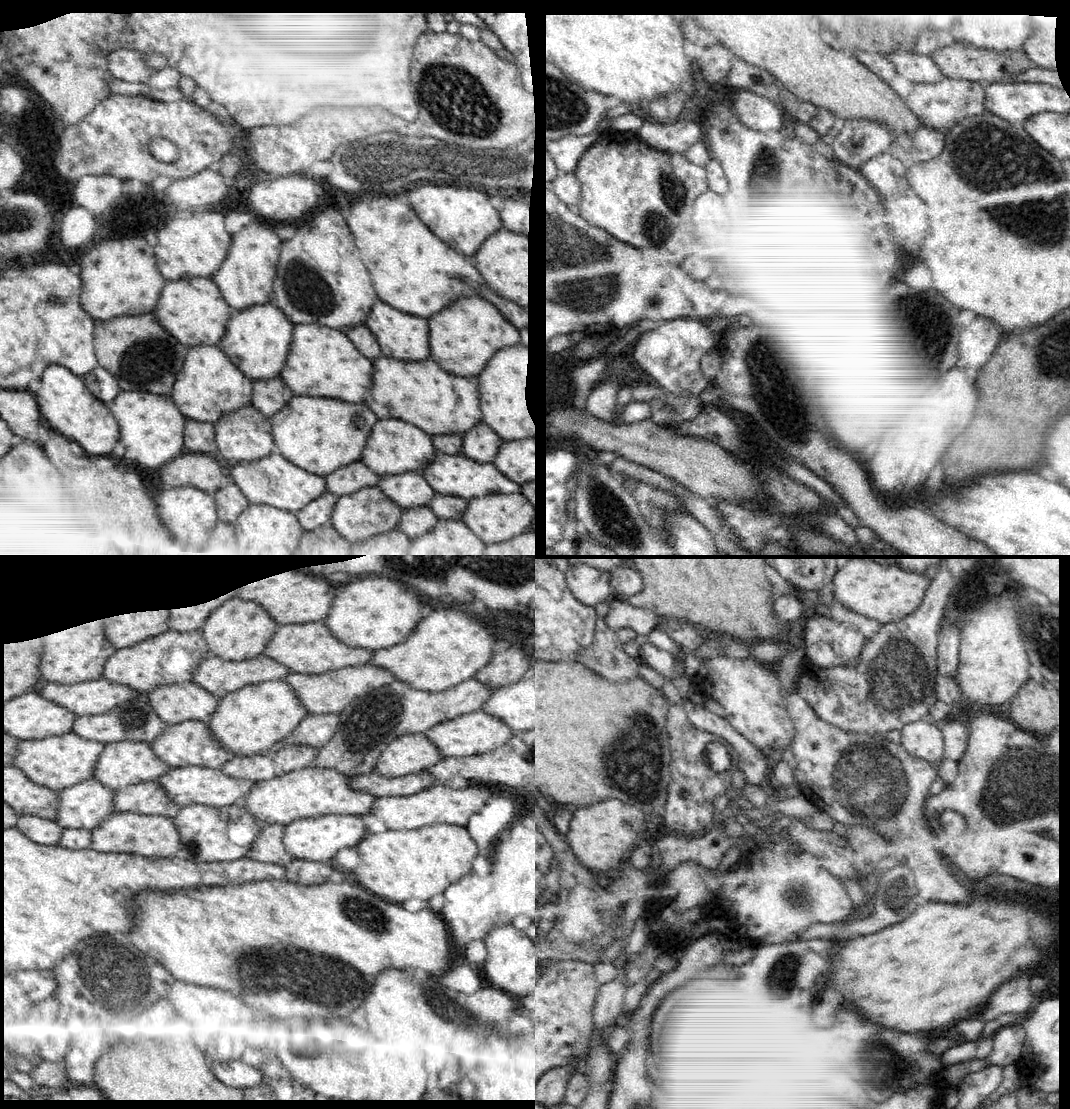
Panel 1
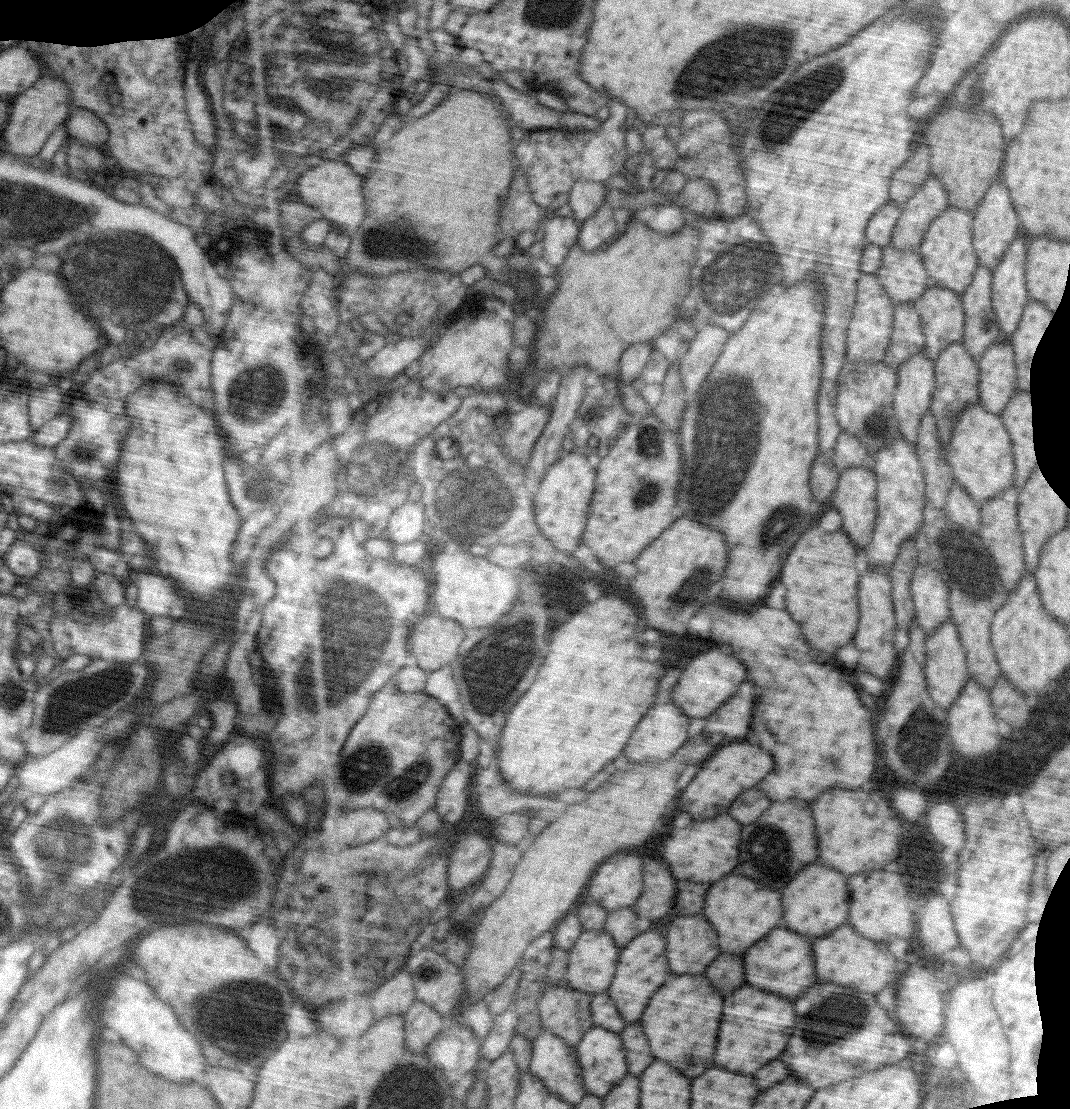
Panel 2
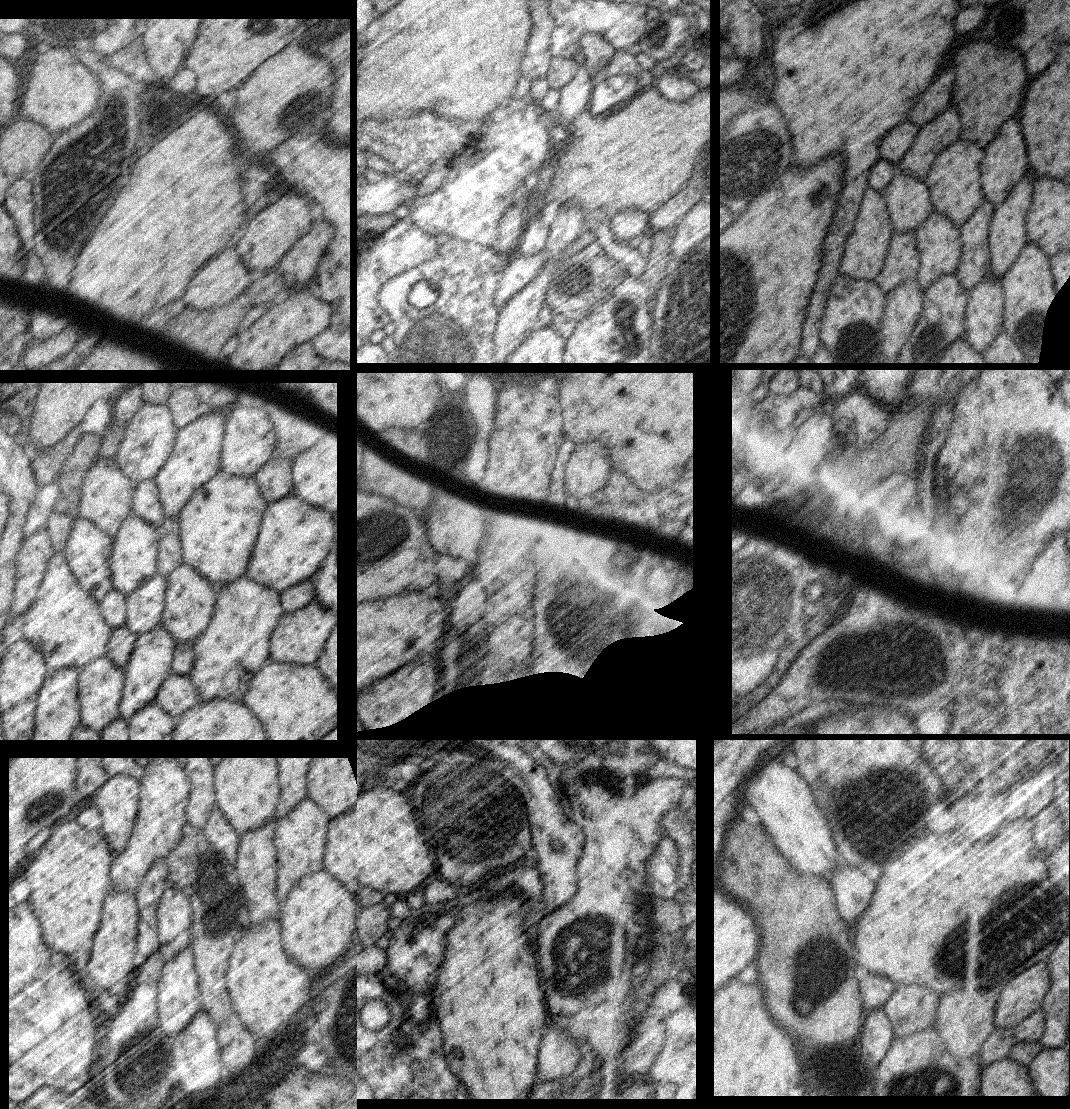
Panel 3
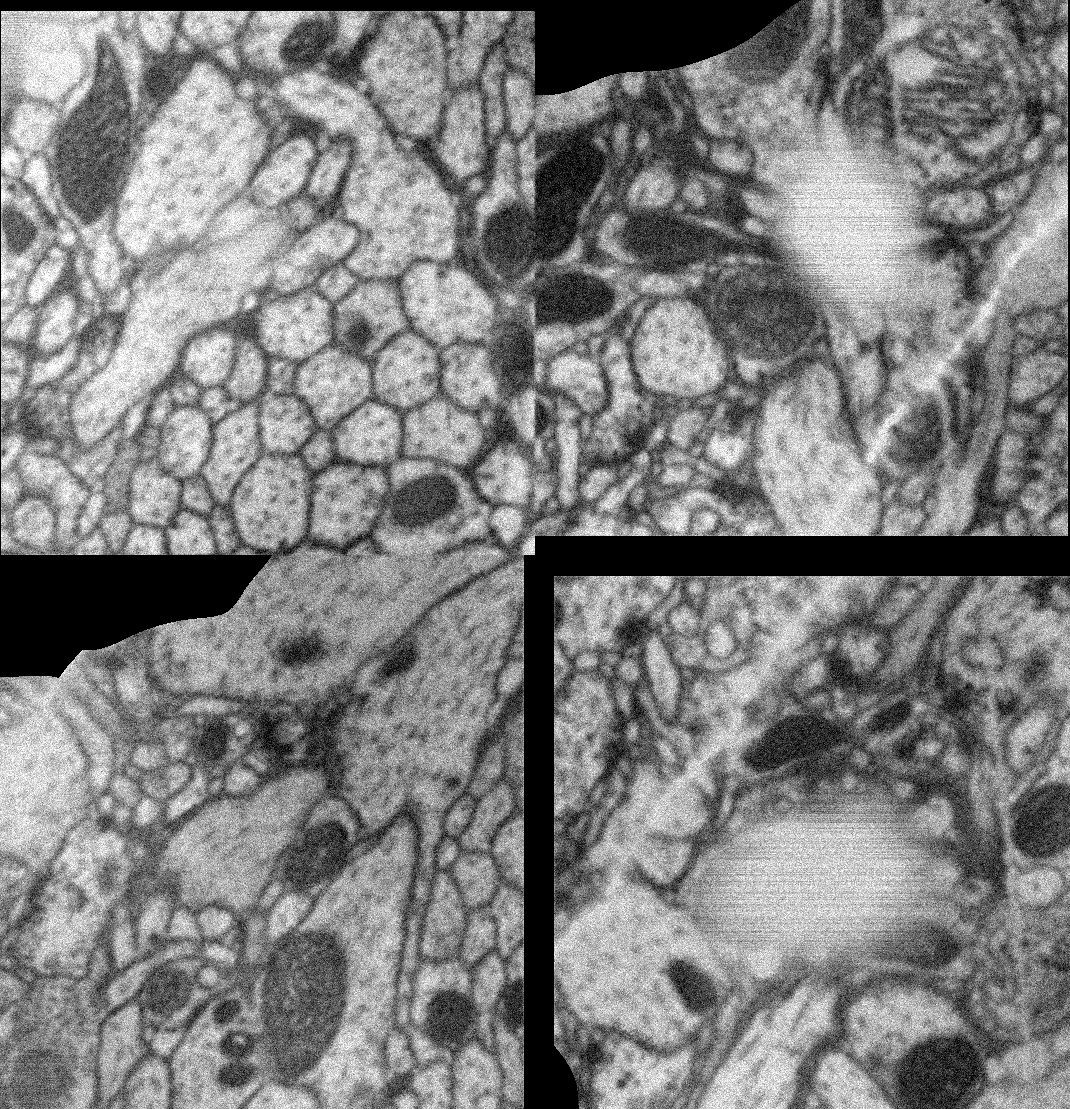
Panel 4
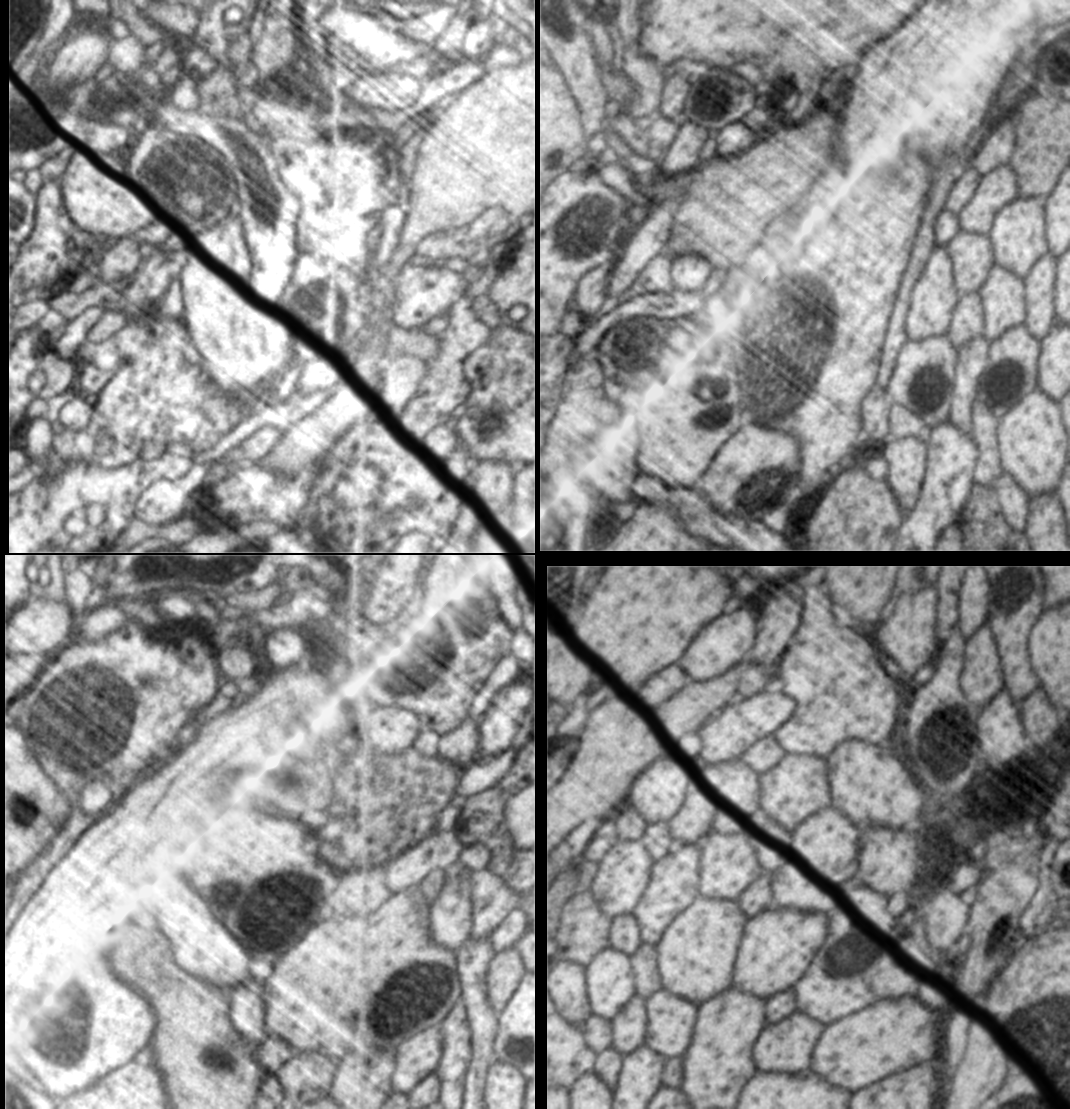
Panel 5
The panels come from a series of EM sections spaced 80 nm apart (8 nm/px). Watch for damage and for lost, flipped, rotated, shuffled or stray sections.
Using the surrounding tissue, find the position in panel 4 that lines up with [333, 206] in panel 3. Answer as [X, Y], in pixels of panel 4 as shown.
[343, 139]

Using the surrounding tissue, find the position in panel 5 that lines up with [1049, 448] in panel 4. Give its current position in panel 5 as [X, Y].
[432, 366]

